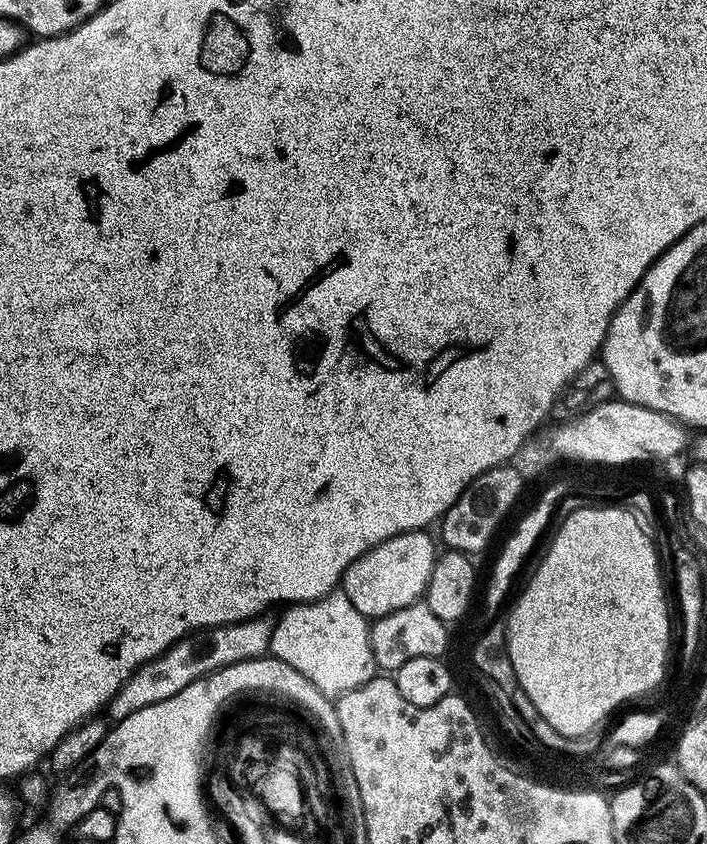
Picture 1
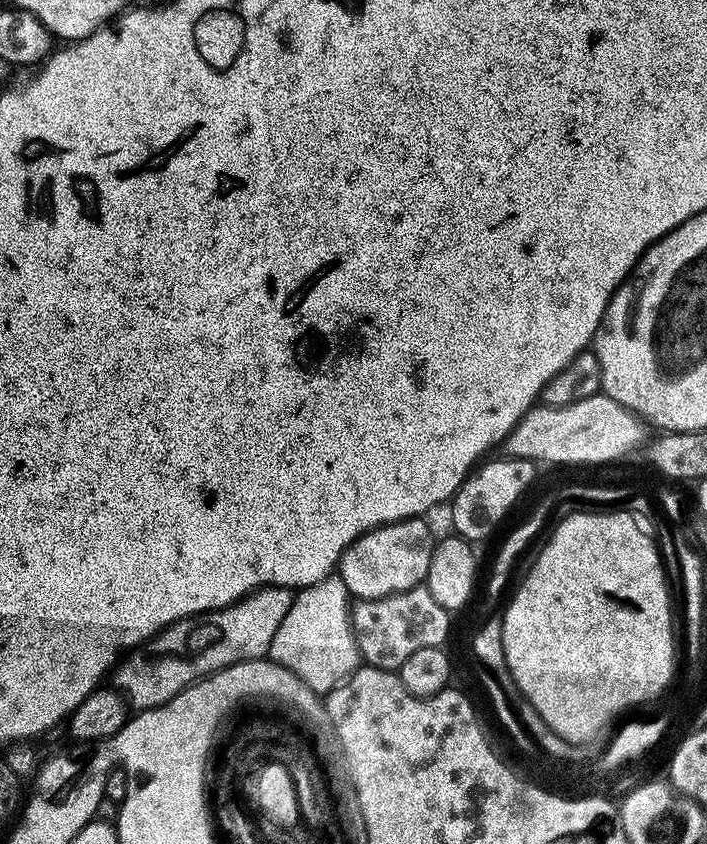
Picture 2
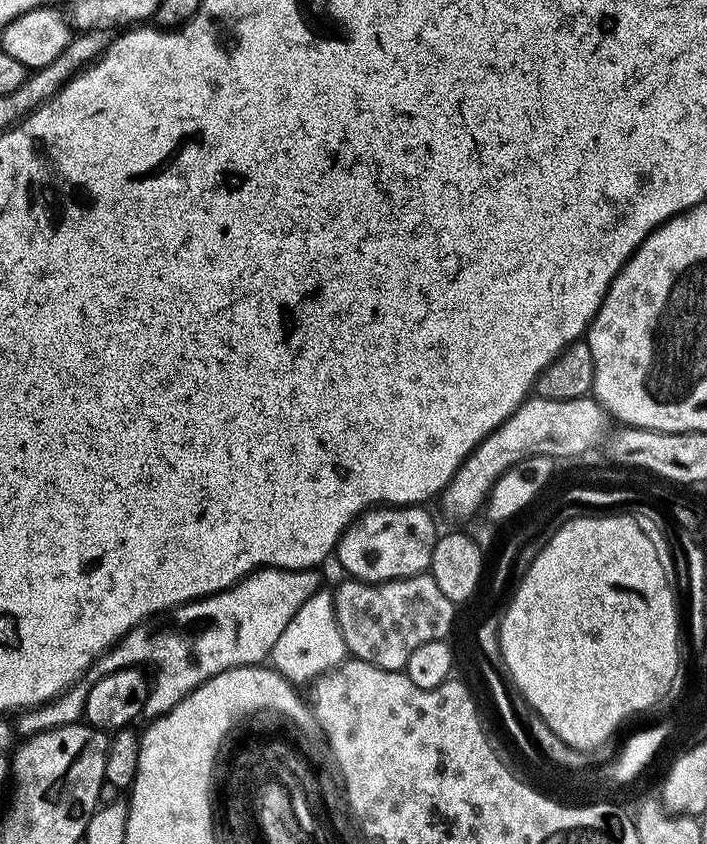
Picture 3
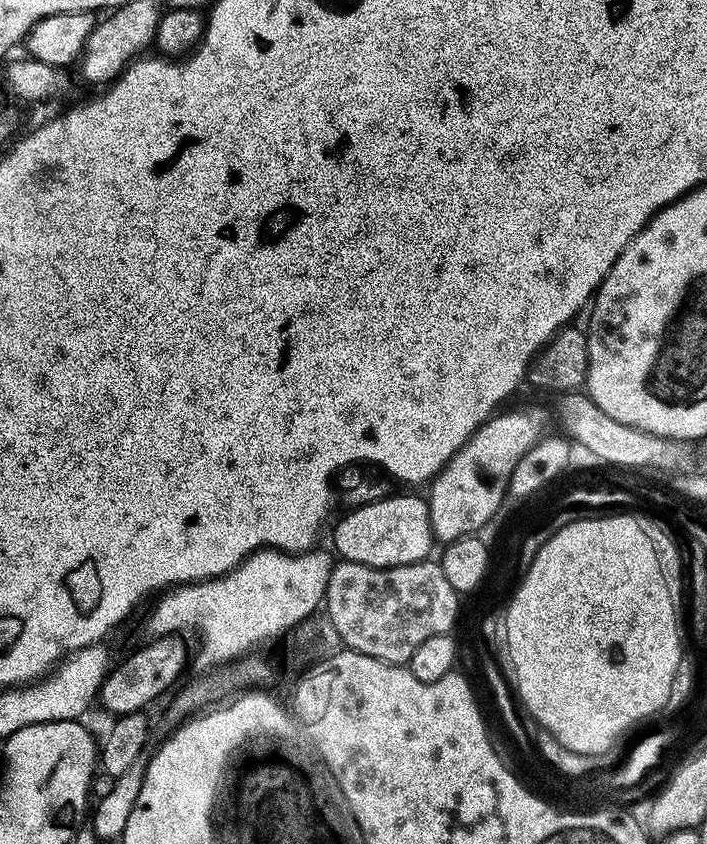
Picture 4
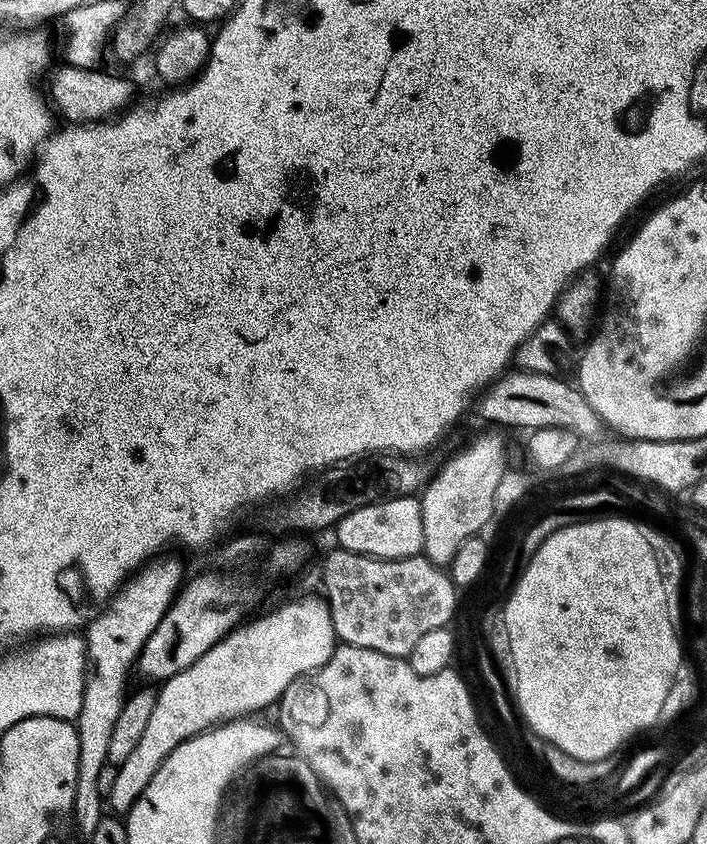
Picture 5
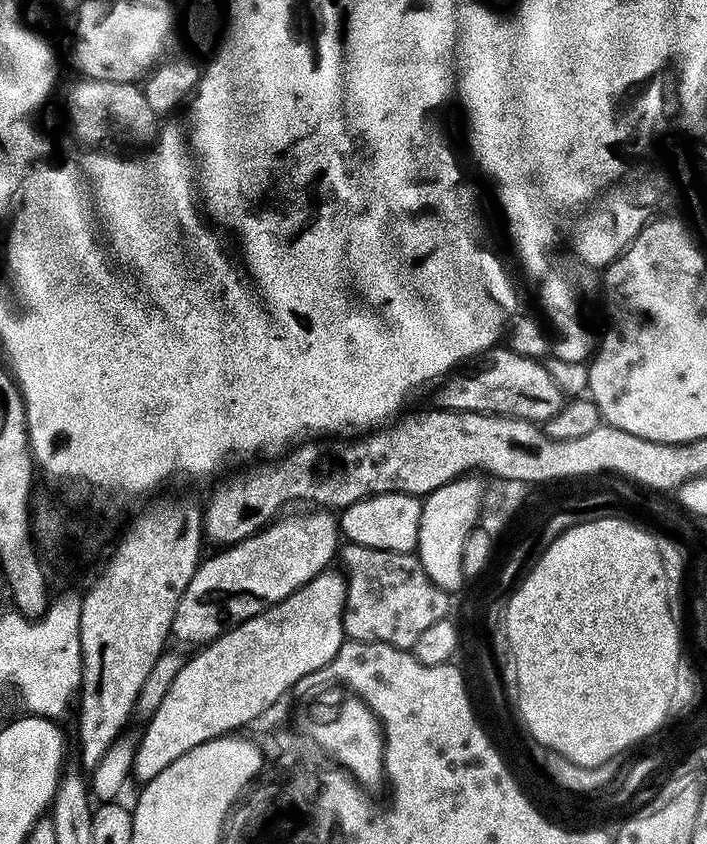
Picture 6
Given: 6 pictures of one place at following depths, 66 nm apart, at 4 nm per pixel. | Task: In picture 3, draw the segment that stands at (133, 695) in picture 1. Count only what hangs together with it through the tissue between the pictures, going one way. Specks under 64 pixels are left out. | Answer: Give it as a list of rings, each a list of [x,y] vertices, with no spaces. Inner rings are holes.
[[[259,568],[225,592],[179,604],[151,622],[131,628],[92,664],[91,679],[114,674],[114,670],[152,664],[156,673],[150,676],[146,712],[152,718],[165,716],[210,678],[231,668],[263,665],[271,657],[274,642],[278,642],[290,618],[298,614],[298,606],[321,587],[318,573],[307,568]]]

